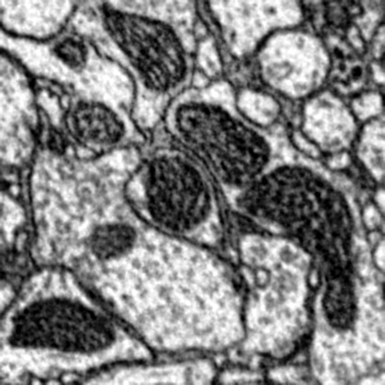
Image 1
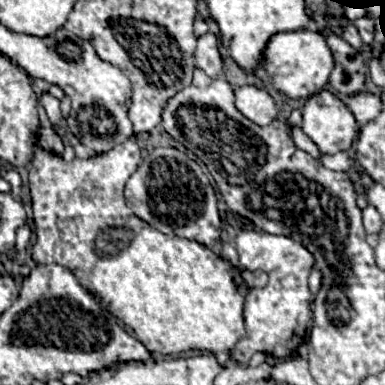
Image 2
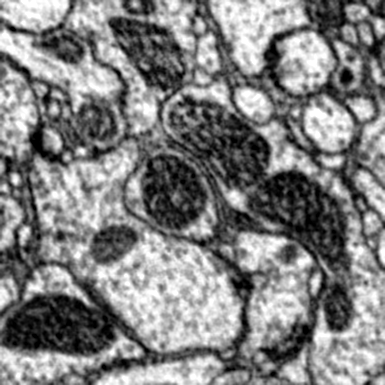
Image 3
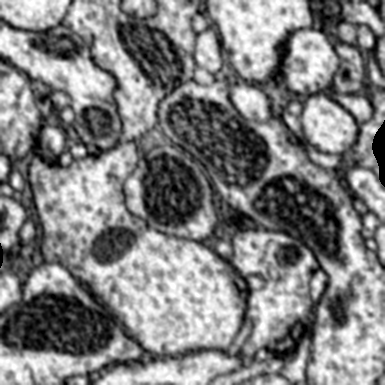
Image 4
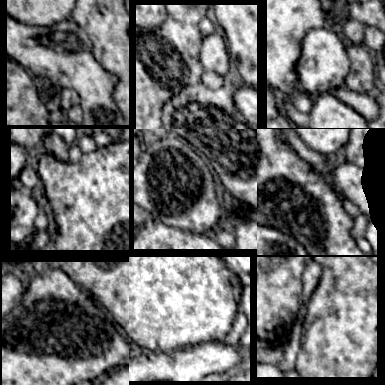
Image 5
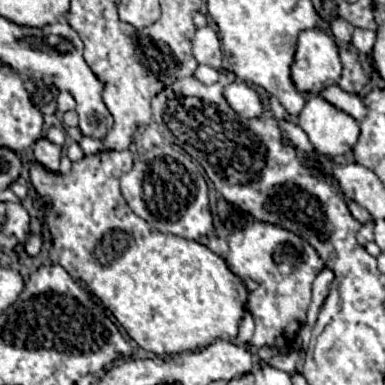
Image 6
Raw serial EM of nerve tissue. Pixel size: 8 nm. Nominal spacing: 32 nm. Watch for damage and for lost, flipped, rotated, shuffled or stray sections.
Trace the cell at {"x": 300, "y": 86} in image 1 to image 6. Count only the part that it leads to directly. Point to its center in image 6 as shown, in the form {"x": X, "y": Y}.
{"x": 317, "y": 67}

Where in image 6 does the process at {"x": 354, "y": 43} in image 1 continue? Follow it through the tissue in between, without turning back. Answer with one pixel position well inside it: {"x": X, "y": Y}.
{"x": 343, "y": 31}

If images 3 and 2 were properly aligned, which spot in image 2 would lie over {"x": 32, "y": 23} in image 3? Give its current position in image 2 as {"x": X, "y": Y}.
{"x": 32, "y": 23}

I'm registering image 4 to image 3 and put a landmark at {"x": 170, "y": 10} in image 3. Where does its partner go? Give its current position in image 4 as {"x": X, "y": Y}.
{"x": 170, "y": 10}

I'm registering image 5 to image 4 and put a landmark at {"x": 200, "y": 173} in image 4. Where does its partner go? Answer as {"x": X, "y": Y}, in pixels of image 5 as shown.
{"x": 205, "y": 165}

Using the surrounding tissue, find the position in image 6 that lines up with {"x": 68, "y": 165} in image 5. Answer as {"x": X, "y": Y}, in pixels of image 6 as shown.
{"x": 58, "y": 172}

